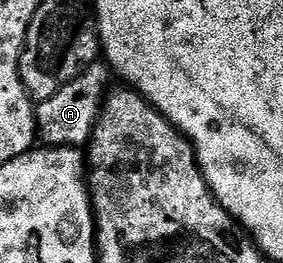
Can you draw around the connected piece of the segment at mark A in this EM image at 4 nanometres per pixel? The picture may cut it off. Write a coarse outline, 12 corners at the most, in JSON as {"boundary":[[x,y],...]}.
{"boundary":[[96,62],[35,104],[48,148],[82,149],[99,120],[110,67]]}

